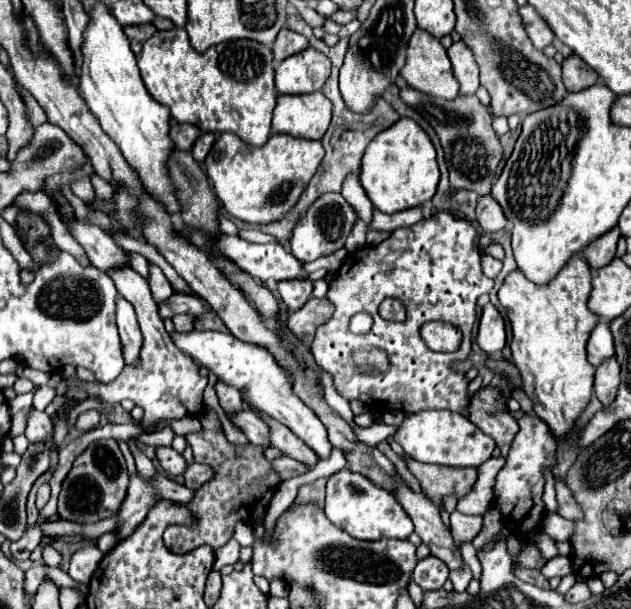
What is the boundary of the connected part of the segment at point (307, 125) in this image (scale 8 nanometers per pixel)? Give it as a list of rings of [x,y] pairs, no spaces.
[[[307,93],[307,95],[279,95],[277,105],[273,111],[273,133],[287,133],[293,137],[303,137],[303,139],[321,139],[329,127],[331,121],[331,101],[321,93]]]

